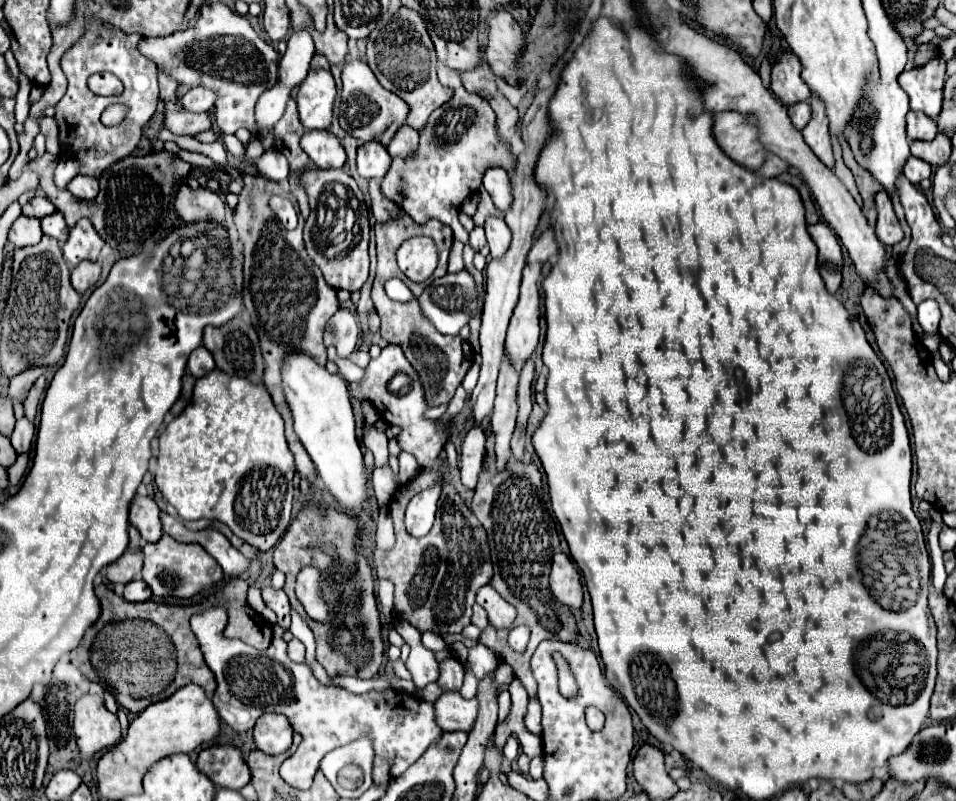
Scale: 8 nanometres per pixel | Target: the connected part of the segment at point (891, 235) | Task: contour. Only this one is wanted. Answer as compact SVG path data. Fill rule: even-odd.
M880 191L876 195L876 207L878 207L878 223L876 223L876 235L884 245L896 245L904 239L904 231L900 227L898 217L894 215L890 195L886 191Z

